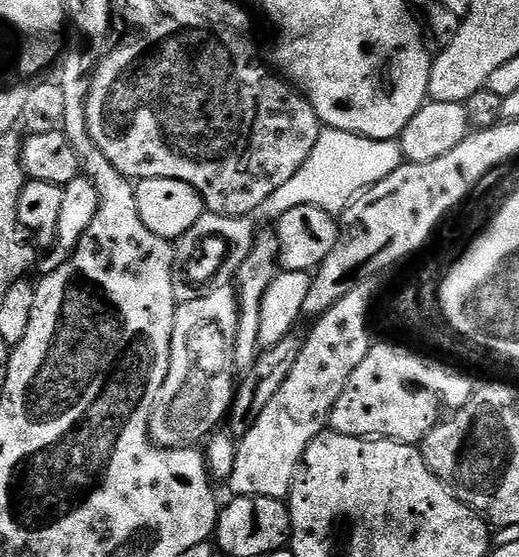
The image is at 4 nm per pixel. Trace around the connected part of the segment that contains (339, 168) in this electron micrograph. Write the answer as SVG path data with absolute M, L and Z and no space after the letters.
M324 128L317 139L317 147L313 147L309 159L301 163L301 171L297 171L289 183L277 187L277 191L265 199L262 216L278 219L285 215L285 211L293 211L293 207L302 205L316 205L333 215L342 214L359 194L385 179L385 175L393 175L393 171L397 171L404 161L398 140L374 141L356 133Z

